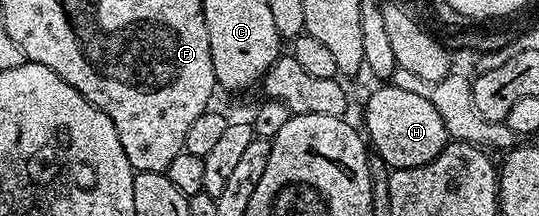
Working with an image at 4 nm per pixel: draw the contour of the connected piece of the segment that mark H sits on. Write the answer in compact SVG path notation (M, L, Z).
M390 83L380 85L383 86L372 91L363 109L363 121L367 124L365 137L373 152L385 159L388 170L421 167L437 159L449 144L449 136L428 94L405 91Z

